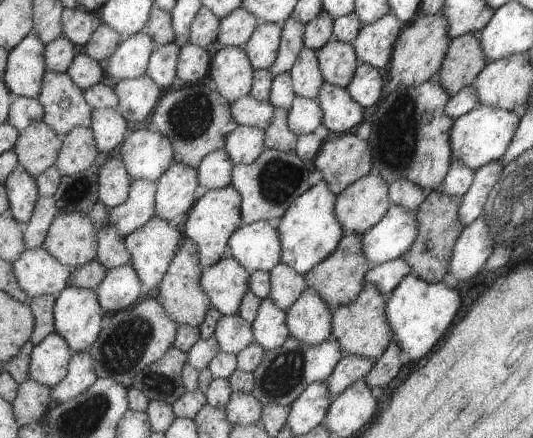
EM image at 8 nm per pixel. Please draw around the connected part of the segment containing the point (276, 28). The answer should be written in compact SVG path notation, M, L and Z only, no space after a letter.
M261 22L244 47L255 69L269 69L279 58L283 25Z

